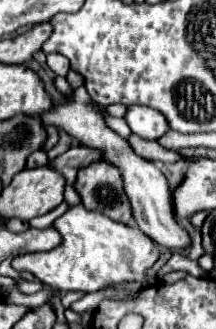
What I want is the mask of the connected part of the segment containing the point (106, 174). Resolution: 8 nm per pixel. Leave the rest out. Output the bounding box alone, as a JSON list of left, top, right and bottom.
[74,160,132,224]

